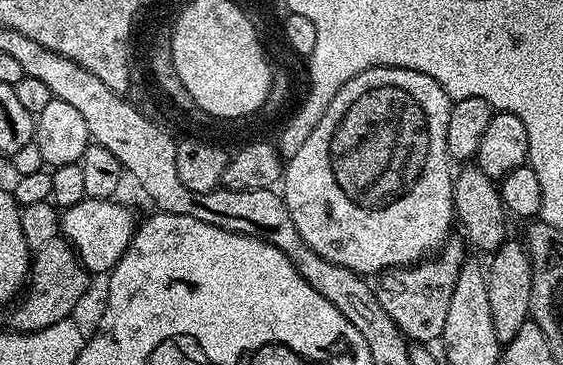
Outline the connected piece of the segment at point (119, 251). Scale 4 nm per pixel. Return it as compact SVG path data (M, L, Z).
M85 197L80 203L60 213L61 236L73 247L75 255L82 260L82 266L91 275L109 274L130 246L135 228L133 211L121 205L118 199L108 197Z

